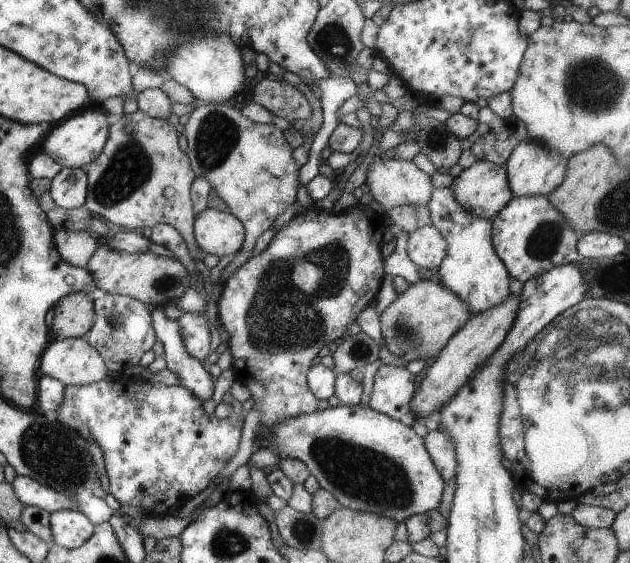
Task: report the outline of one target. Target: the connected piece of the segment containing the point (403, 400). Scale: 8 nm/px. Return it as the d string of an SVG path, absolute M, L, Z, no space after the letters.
M381 364L374 377L368 406L398 420L410 411L409 402L416 390L416 375L406 367Z

